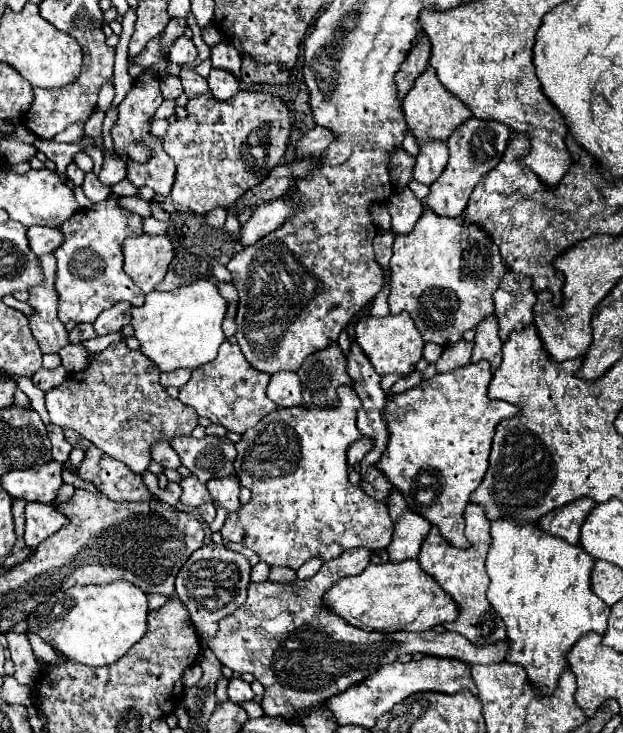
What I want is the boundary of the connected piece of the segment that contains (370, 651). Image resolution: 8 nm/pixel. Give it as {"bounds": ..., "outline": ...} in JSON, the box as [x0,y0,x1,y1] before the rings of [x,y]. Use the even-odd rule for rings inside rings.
{"bounds":[208,549,508,717],"outline":[[[350,549],[344,551],[340,557],[324,563],[320,571],[312,579],[296,581],[292,585],[282,583],[250,583],[248,587],[248,599],[236,615],[228,615],[228,619],[220,621],[216,637],[208,643],[208,647],[214,651],[214,655],[234,673],[252,673],[266,689],[262,699],[262,709],[266,715],[280,715],[280,717],[292,717],[298,711],[314,709],[318,703],[324,703],[328,697],[344,691],[350,685],[360,683],[370,673],[374,673],[384,663],[392,663],[394,655],[404,653],[424,653],[430,657],[444,657],[444,659],[458,659],[464,663],[500,663],[504,661],[504,655],[508,651],[506,641],[498,641],[490,647],[476,649],[468,639],[464,639],[458,633],[444,631],[424,631],[424,633],[410,633],[410,631],[398,631],[398,633],[376,633],[376,631],[362,631],[358,627],[348,625],[344,619],[336,617],[330,611],[324,611],[322,595],[328,587],[332,587],[338,579],[348,575],[358,575],[364,571],[364,567],[370,563],[370,551],[366,549]]]}

